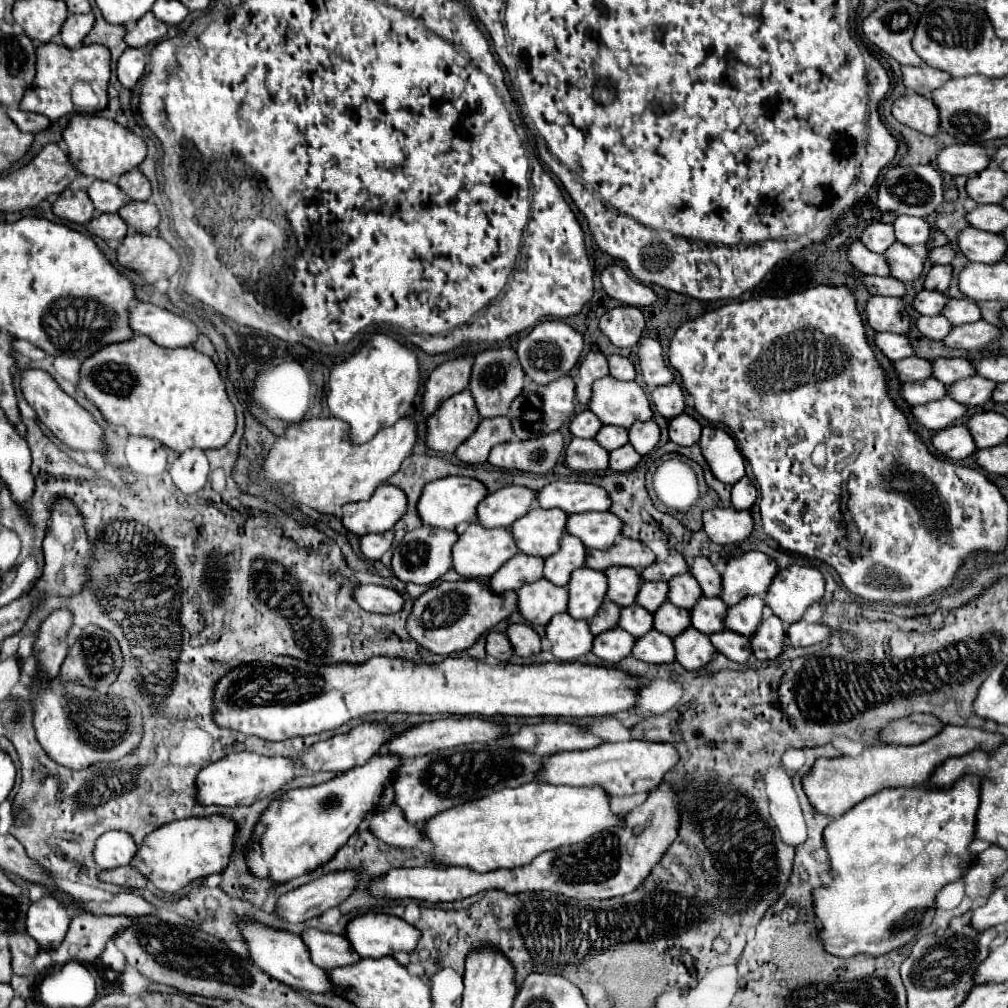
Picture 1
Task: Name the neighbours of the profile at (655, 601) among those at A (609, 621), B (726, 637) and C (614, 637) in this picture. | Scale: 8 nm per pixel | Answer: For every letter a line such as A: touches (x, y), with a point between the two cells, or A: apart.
A: apart
B: apart
C: apart

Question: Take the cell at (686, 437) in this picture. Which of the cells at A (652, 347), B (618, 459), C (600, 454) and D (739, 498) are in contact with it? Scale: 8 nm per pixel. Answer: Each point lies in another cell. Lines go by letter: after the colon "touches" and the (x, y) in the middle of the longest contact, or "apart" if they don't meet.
A: apart
B: apart
C: apart
D: apart

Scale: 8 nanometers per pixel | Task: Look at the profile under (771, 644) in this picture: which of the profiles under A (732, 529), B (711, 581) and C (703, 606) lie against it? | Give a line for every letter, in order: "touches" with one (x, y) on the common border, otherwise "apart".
A: apart
B: apart
C: apart

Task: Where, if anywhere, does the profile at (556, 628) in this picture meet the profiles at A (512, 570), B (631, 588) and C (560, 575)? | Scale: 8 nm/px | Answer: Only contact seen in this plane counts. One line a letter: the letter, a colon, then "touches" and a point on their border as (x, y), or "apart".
A: apart
B: apart
C: apart

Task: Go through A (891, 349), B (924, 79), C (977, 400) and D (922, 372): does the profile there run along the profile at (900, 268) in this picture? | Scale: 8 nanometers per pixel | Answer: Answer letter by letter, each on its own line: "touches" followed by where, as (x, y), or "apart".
A: apart
B: apart
C: apart
D: apart

